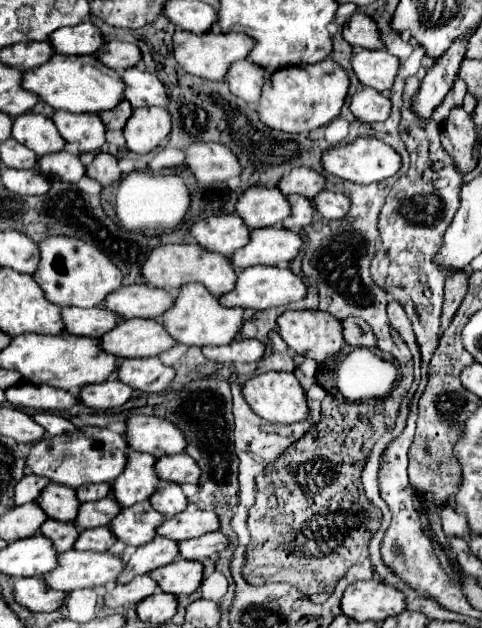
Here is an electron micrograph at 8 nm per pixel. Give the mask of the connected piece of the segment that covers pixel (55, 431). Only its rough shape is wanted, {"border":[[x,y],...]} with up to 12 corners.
{"border":[[36,412],[32,420],[48,436],[74,432],[74,424],[54,412]]}

